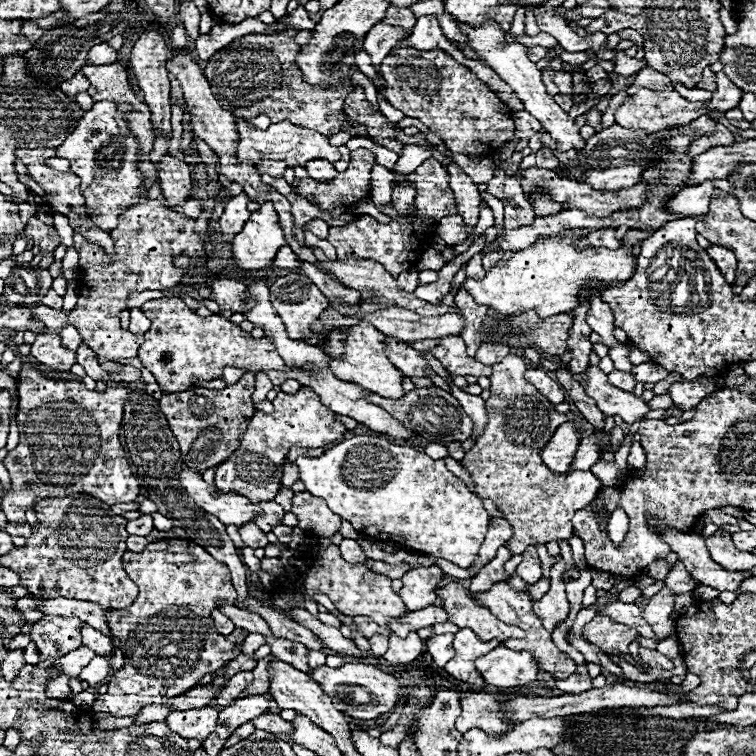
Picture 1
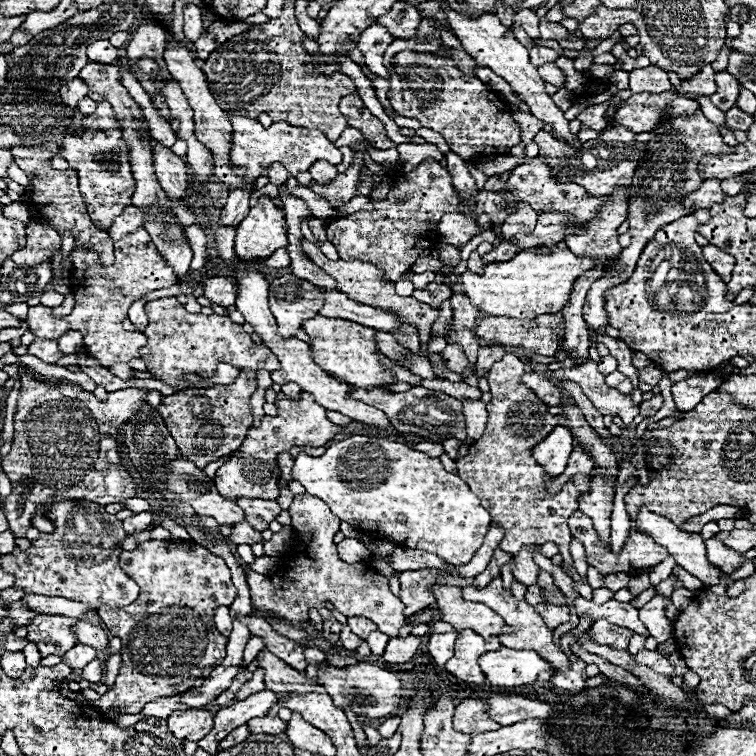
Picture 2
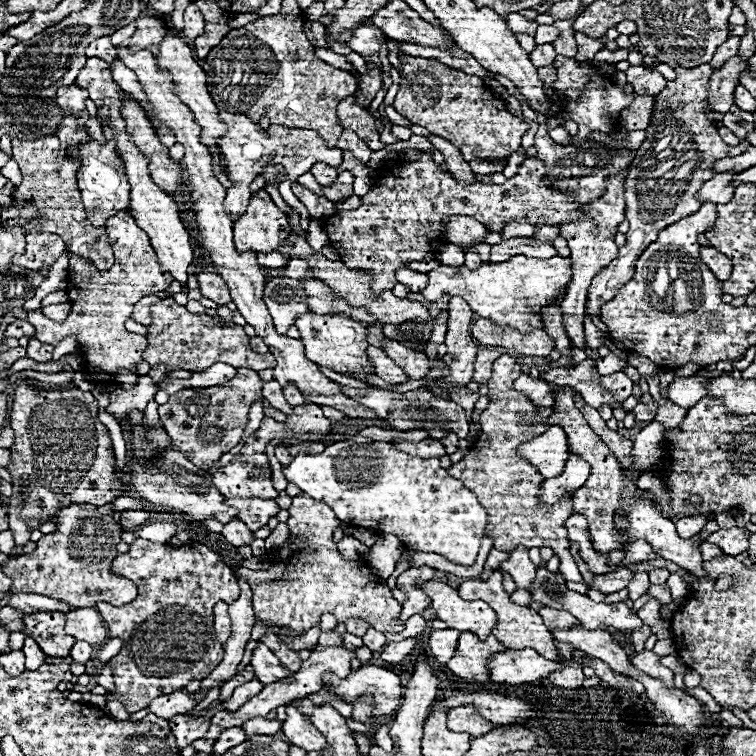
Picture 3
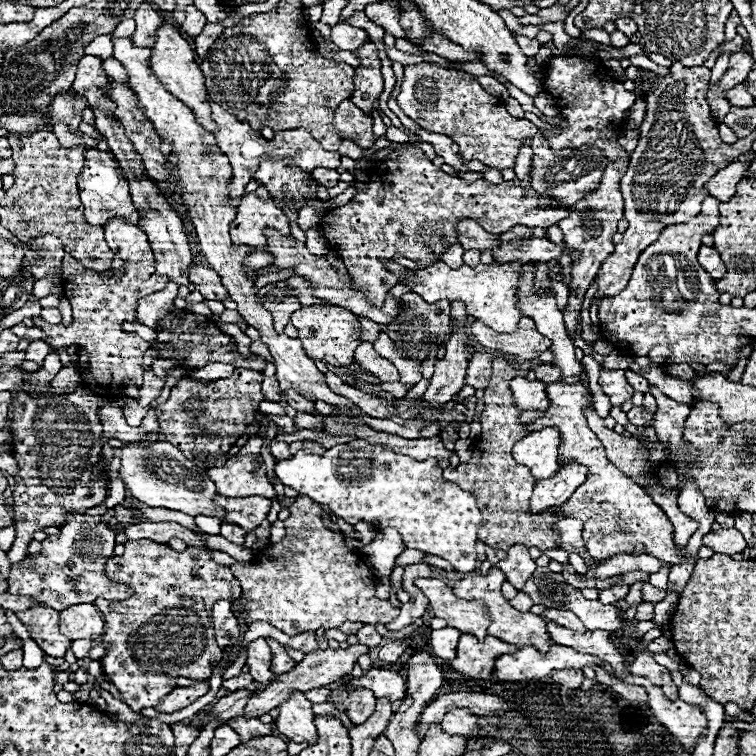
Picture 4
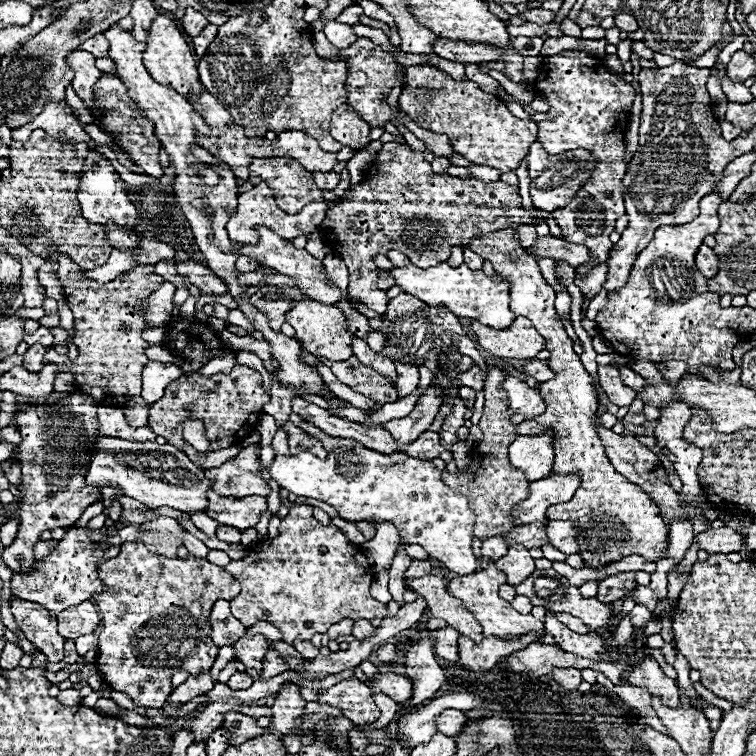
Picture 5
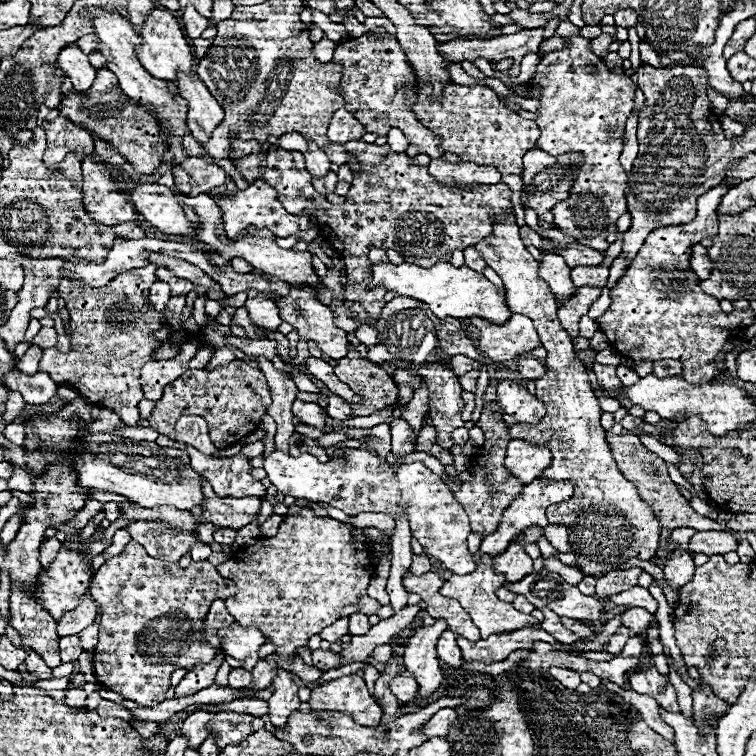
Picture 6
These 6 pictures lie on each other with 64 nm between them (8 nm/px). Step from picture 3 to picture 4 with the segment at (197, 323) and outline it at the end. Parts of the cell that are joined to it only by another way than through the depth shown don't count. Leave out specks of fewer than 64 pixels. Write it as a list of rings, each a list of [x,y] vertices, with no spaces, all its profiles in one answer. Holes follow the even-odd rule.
[[[174,304],[166,312],[166,316],[154,326],[154,330],[156,330],[156,340],[152,342],[152,348],[156,350],[156,356],[164,360],[172,360],[176,366],[182,366],[186,370],[204,368],[208,362],[226,362],[226,364],[232,364],[234,368],[254,368],[262,372],[268,364],[268,360],[264,360],[262,356],[244,358],[238,352],[238,342],[232,336],[224,334],[212,322],[212,318],[186,312],[184,308],[176,308]]]

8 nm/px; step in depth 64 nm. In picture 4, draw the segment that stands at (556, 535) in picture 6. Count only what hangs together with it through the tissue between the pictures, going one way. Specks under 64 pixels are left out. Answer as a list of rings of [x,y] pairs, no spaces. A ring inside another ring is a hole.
[[[562,518],[554,528],[560,532],[560,540],[562,540],[560,548],[562,550],[580,554],[592,570],[600,566],[600,560],[592,560],[592,558],[588,560],[588,552],[586,552],[584,538],[582,538],[582,530],[584,530],[584,522],[582,520],[578,520],[578,518]]]

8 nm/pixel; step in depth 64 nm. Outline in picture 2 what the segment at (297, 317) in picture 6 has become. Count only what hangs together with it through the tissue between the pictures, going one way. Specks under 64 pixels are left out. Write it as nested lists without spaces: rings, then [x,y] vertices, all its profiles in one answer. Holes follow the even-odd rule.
[[[314,316],[304,322],[302,330],[310,336],[312,354],[318,366],[322,366],[326,372],[342,378],[344,382],[356,386],[356,388],[382,388],[386,390],[390,384],[396,384],[396,378],[390,368],[386,368],[380,362],[380,356],[376,354],[376,330],[350,322],[340,318],[324,318]]]

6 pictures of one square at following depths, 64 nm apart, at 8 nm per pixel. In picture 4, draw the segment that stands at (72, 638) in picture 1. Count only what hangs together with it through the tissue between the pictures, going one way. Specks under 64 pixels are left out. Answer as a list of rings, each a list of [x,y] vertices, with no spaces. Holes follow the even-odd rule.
[[[38,606],[38,608],[30,608],[26,612],[18,612],[16,616],[28,628],[30,638],[36,640],[36,644],[44,650],[46,656],[54,656],[54,658],[66,656],[72,642],[66,636],[62,636],[58,630],[60,628],[58,610]]]

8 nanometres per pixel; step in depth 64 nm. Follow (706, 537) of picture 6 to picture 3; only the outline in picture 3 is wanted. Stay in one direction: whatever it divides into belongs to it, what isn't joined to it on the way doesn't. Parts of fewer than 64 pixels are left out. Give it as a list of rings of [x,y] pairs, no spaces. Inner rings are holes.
[[[730,528],[730,530],[718,530],[714,534],[710,534],[706,538],[706,542],[710,544],[716,544],[722,548],[724,554],[728,556],[736,556],[736,554],[742,554],[748,550],[750,546],[750,540],[748,540],[748,532],[742,530],[742,528]]]

